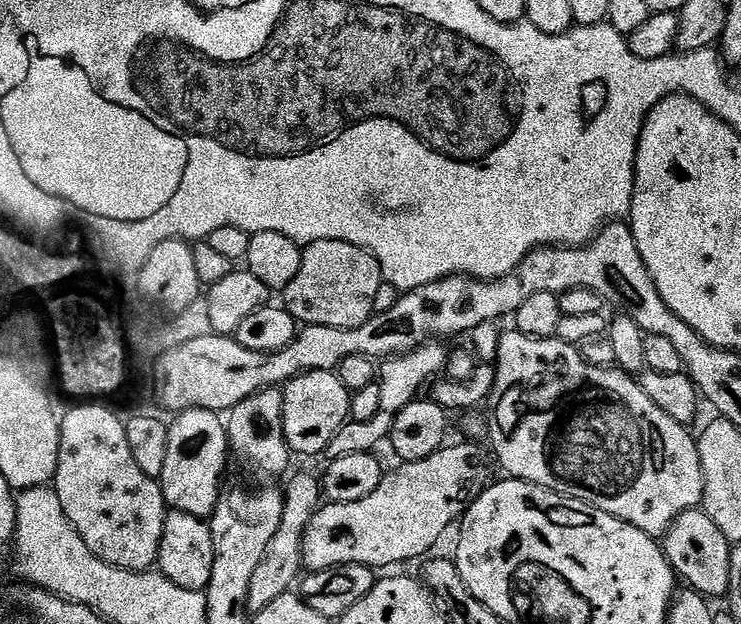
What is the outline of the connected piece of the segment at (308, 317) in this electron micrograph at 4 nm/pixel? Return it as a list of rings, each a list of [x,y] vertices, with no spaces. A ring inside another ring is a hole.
[[[319,240],[305,244],[302,248],[302,266],[298,266],[298,275],[290,286],[282,289],[282,307],[296,319],[297,325],[330,326],[338,330],[350,330],[362,326],[374,315],[374,297],[378,295],[378,286],[384,284],[384,275],[378,262],[366,250],[341,240]]]

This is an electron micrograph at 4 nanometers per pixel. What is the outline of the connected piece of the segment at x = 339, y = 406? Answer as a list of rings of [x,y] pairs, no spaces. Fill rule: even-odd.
[[[335,371],[307,372],[294,377],[289,384],[283,385],[282,391],[284,393],[284,433],[288,451],[297,457],[316,456],[319,452],[327,453],[330,438],[334,438],[334,434],[338,434],[338,430],[342,430],[342,426],[349,423],[350,420],[352,393],[349,392],[348,387],[340,381]]]

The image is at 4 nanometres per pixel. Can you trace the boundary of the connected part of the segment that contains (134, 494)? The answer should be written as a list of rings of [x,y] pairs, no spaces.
[[[80,402],[77,408],[72,408],[68,413],[63,413],[60,421],[60,449],[58,450],[58,470],[56,471],[56,479],[54,487],[58,494],[58,502],[62,502],[62,510],[66,510],[66,518],[74,526],[74,530],[78,530],[78,534],[82,538],[82,542],[86,542],[86,546],[90,546],[90,550],[104,564],[109,564],[115,568],[121,568],[127,572],[146,572],[156,564],[158,558],[158,550],[162,542],[162,530],[164,523],[169,514],[169,509],[164,503],[164,495],[160,489],[159,479],[155,476],[147,476],[138,462],[134,462],[134,454],[130,454],[130,445],[126,443],[126,430],[124,429],[125,421],[119,420],[114,413],[108,408],[103,408],[103,403],[92,402],[96,404],[84,404],[88,402]]]

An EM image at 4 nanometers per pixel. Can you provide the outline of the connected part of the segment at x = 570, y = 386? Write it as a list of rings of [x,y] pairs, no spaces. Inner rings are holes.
[[[515,330],[505,331],[498,342],[498,350],[494,361],[496,369],[496,381],[492,387],[490,397],[490,409],[492,417],[486,420],[486,436],[492,439],[491,451],[497,465],[505,468],[507,475],[514,480],[525,480],[527,484],[537,484],[551,492],[557,492],[559,496],[569,496],[575,500],[586,502],[598,510],[606,510],[606,514],[616,516],[622,522],[642,530],[653,538],[663,537],[668,527],[682,514],[691,508],[701,507],[703,498],[703,470],[699,460],[699,446],[697,437],[688,433],[685,425],[674,422],[670,414],[665,414],[646,398],[642,386],[629,373],[620,371],[613,366],[611,368],[598,368],[584,361],[583,351],[575,344],[567,344],[555,338],[551,340],[539,340],[533,336],[527,336]]]

